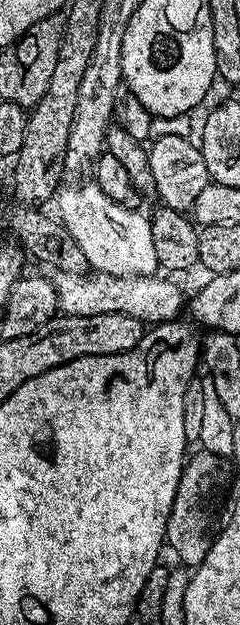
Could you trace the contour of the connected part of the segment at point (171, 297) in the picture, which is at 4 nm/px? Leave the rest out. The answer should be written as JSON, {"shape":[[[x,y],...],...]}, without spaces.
{"shape":[[[93,270],[87,271],[85,274],[81,272],[63,272],[57,277],[59,280],[56,280],[56,287],[58,289],[58,306],[59,309],[61,309],[61,311],[68,316],[91,316],[92,314],[112,314],[115,312],[116,314],[132,314],[132,318],[142,321],[143,325],[146,326],[168,324],[171,323],[171,321],[173,321],[175,318],[181,317],[178,315],[180,315],[181,312],[184,312],[184,300],[182,304],[182,292],[177,288],[176,285],[173,284],[172,281],[170,281],[173,279],[164,278],[168,280],[161,280],[160,277],[162,276],[158,274],[148,277],[114,277],[112,274],[106,274]]]}

